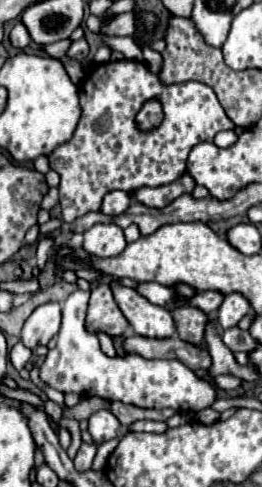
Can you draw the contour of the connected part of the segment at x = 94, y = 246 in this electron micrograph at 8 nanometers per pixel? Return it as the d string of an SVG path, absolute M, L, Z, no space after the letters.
M115 223L93 225L85 231L83 249L93 257L115 257L127 247L123 229Z

